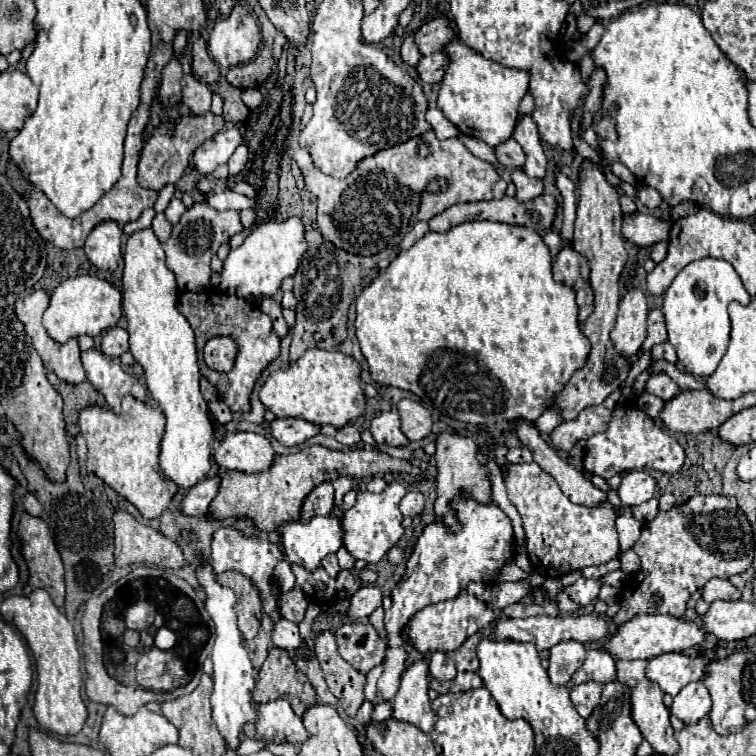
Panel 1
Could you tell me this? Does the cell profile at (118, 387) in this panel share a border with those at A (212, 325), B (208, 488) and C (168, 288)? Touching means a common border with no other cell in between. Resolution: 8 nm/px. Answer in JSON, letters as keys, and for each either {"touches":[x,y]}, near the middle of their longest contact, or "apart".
{"A":"apart","B":"apart","C":{"touches":[146,388]}}

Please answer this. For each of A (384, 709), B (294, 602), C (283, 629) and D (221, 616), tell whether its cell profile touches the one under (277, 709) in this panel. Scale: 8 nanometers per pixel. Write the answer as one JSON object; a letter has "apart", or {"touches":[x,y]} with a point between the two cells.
{"A":"apart","B":"apart","C":"apart","D":{"touches":[256,714]}}

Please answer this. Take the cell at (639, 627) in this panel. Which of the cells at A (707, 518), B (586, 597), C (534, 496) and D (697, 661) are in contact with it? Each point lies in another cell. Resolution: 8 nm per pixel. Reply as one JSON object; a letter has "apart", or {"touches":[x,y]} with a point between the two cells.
{"A":{"touches":[650,614]},"B":"apart","C":"apart","D":{"touches":[665,653]}}

